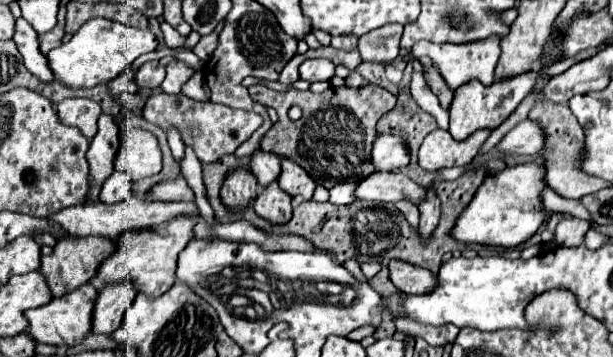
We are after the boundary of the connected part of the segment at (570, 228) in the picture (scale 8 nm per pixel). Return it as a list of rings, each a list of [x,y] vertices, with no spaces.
[[[569,217],[569,219],[561,219],[557,223],[557,229],[555,229],[555,239],[557,239],[557,245],[561,247],[579,247],[583,243],[583,235],[587,233],[589,229],[589,223],[579,219],[579,217]]]

